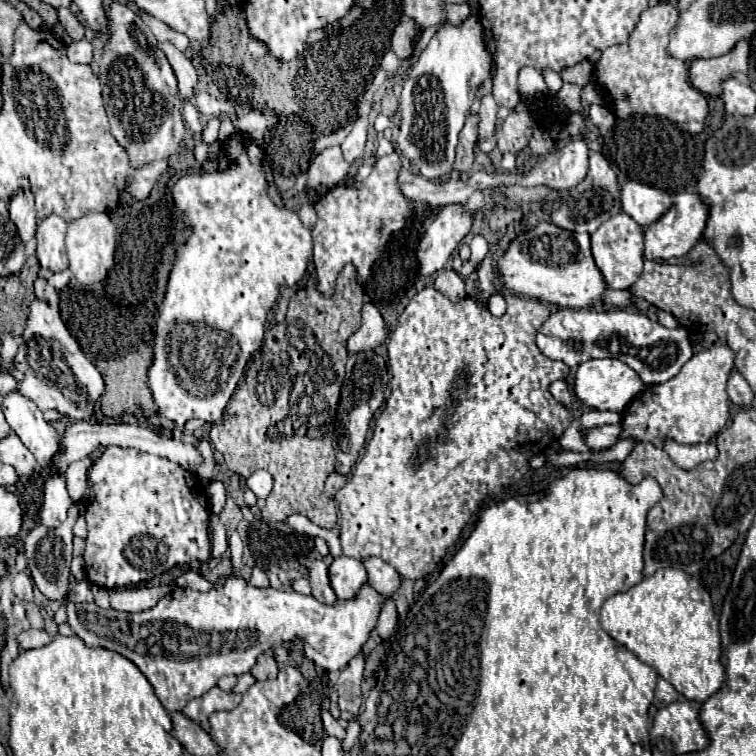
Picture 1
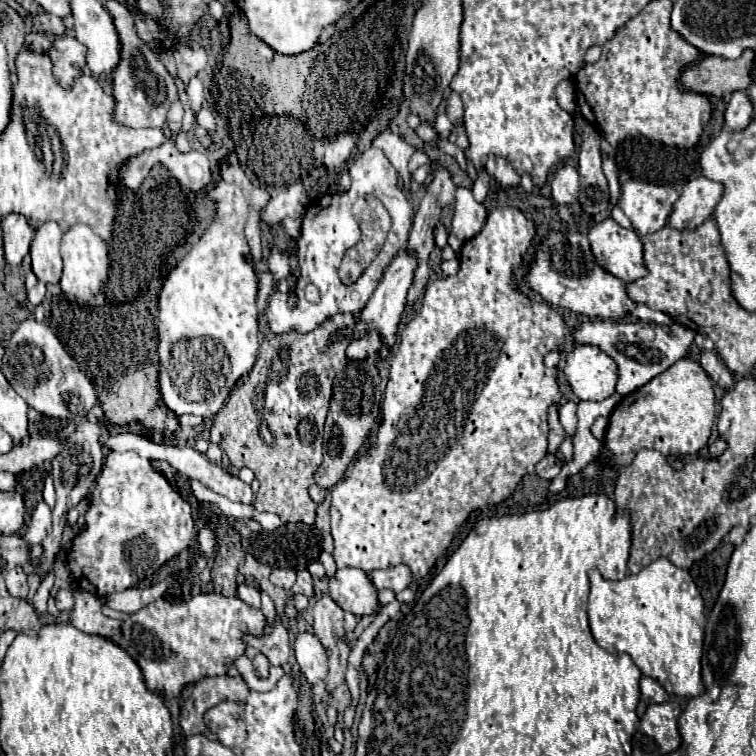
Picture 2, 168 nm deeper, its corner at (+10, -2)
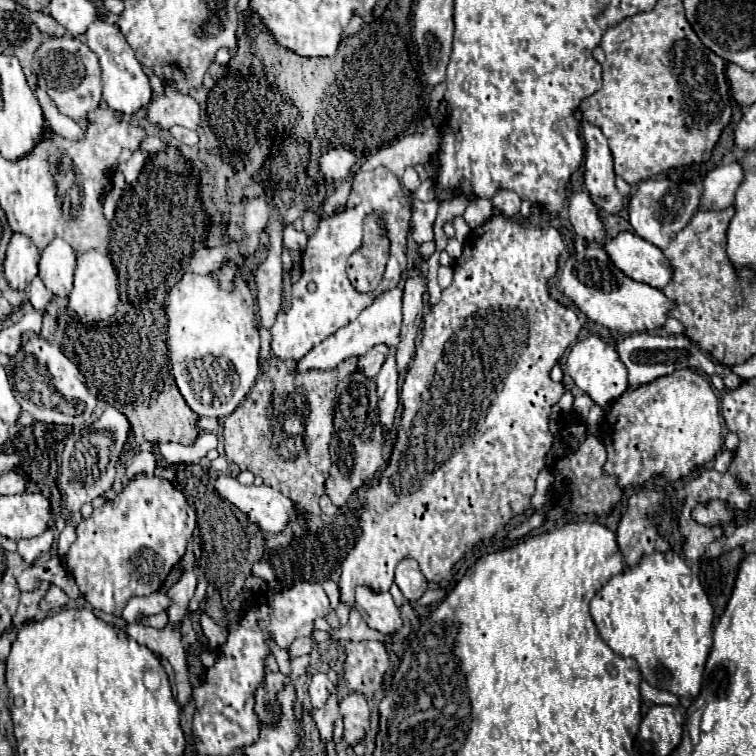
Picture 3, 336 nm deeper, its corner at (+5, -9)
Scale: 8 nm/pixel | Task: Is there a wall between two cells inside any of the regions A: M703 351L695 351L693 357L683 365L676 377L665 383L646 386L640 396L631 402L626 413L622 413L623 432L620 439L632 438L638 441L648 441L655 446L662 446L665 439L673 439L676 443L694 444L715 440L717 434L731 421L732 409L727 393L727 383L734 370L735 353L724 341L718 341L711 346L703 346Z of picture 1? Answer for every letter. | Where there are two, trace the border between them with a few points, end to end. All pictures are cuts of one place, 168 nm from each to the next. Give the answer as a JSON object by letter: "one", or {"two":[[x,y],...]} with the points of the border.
{"A":"one"}

